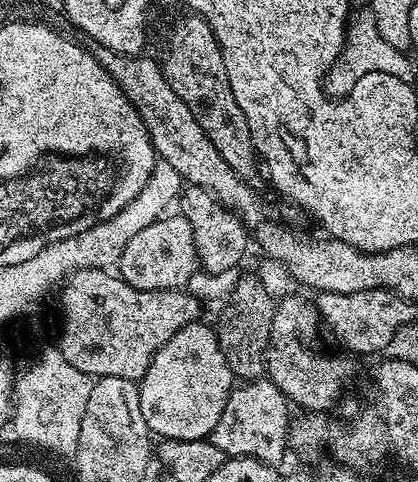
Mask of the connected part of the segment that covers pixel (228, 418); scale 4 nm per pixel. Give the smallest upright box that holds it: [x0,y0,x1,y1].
[207,377,291,465]

